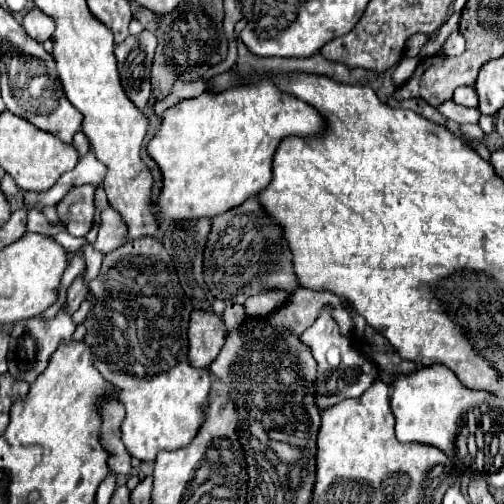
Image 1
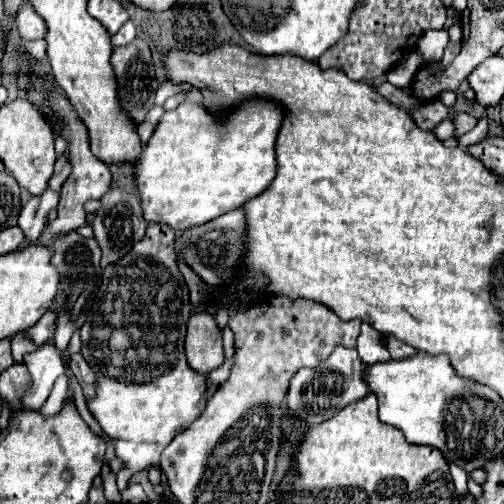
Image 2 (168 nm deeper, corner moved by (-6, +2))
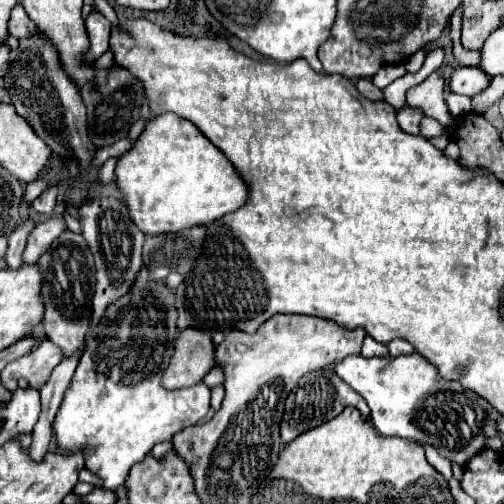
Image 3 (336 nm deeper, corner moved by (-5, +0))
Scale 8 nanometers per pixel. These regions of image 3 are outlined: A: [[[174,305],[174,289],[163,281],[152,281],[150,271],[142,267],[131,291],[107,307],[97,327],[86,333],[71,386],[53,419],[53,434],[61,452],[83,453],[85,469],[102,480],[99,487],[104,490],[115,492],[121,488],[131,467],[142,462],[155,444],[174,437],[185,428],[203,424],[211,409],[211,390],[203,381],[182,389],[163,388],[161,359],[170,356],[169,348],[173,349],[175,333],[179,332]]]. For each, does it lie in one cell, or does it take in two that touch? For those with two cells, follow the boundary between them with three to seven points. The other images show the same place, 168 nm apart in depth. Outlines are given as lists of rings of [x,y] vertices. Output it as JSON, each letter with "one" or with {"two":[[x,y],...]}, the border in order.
{"A":"one"}

